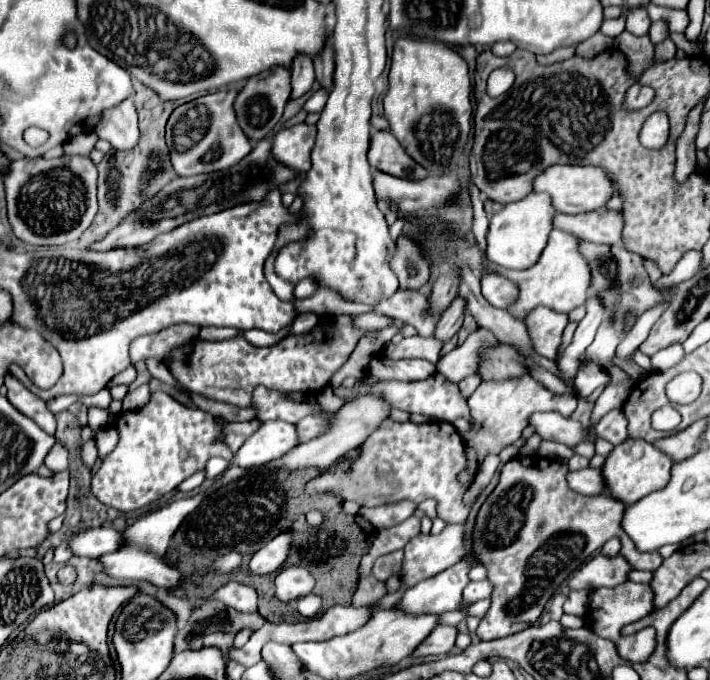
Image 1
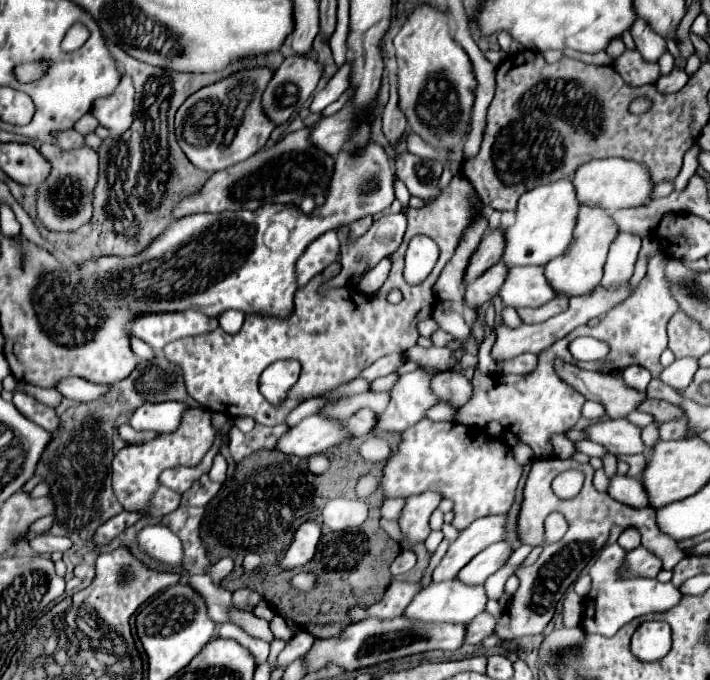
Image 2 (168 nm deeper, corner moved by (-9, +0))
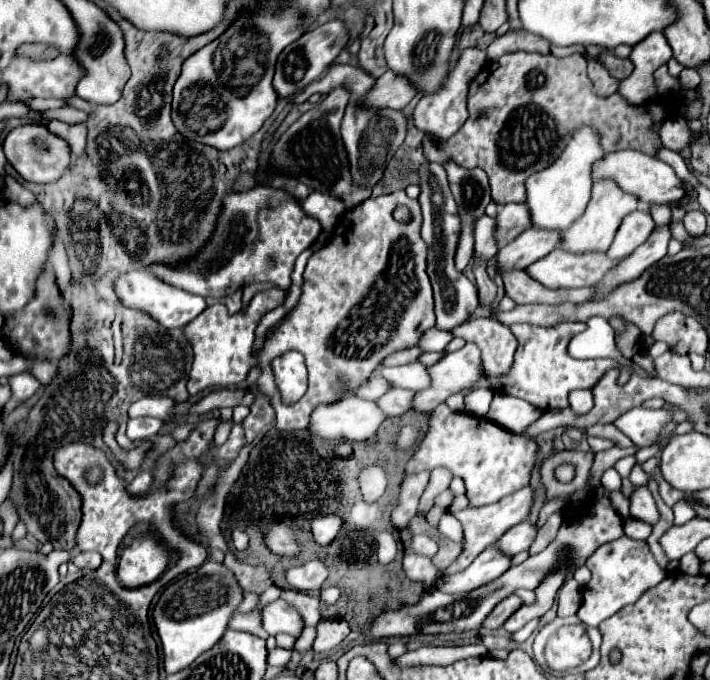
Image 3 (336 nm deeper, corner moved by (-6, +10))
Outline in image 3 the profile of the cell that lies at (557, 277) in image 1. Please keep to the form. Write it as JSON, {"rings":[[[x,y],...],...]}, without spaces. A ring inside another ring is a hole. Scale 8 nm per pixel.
{"rings":[[[613,179],[597,181],[593,185],[593,197],[585,209],[585,213],[565,231],[561,247],[571,253],[587,253],[587,251],[607,251],[623,217],[639,207],[637,197],[631,193],[625,193]]]}

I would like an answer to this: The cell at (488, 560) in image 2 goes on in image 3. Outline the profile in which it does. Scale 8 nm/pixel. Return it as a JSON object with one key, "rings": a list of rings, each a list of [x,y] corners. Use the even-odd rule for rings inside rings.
{"rings":[[[523,521],[515,527],[511,527],[495,545],[507,553],[507,555],[515,555],[519,551],[527,551],[531,547],[531,543],[535,541],[535,535],[537,535],[537,525],[531,523],[531,521]]]}

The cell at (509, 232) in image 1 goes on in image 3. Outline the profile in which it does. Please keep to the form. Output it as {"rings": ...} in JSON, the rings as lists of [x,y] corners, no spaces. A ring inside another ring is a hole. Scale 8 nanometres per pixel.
{"rings":[[[589,125],[575,129],[561,157],[553,161],[553,165],[549,165],[547,169],[527,179],[527,205],[531,211],[533,227],[565,231],[577,217],[581,217],[591,197],[591,187],[593,187],[591,169],[593,163],[597,163],[601,157],[605,157],[605,151],[601,147],[601,137],[597,129]]]}

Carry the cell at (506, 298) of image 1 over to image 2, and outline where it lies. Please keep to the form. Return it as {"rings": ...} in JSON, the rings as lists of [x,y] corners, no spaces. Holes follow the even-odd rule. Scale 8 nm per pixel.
{"rings":[[[514,267],[508,271],[504,285],[498,291],[504,307],[540,307],[556,297],[550,289],[544,267]]]}

